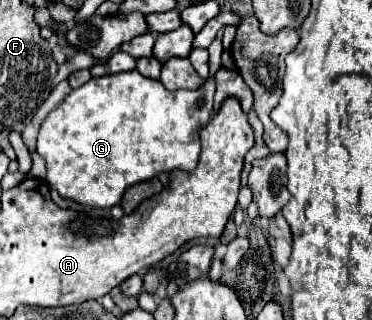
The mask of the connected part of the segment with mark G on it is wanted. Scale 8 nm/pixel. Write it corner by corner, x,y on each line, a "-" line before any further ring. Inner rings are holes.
135,70
133,72
121,72
121,74
109,74
109,76
99,76
99,78
91,78
89,82
85,82
81,88
77,90
71,90
65,100
47,114
47,118
43,120
41,128
39,128
39,136
37,136
37,154
41,154
41,158
45,160
45,166
47,166
47,184
51,190
57,190
61,198
65,200
73,200
77,204
83,204
83,206
89,206
89,208
111,208
115,204
121,202
121,196
125,192
125,188
133,186
133,184
139,184
139,182
145,182
149,178
155,178
159,176
161,172
171,172
175,168
181,168
181,170
193,170
197,166
197,160
199,160
199,138
197,138
197,130
201,126
207,124
207,120
213,116
213,94
215,94
215,80
205,80
205,84
199,88
199,90
165,90
165,86
161,86
159,80
151,80
151,78
145,78
141,74
137,74

